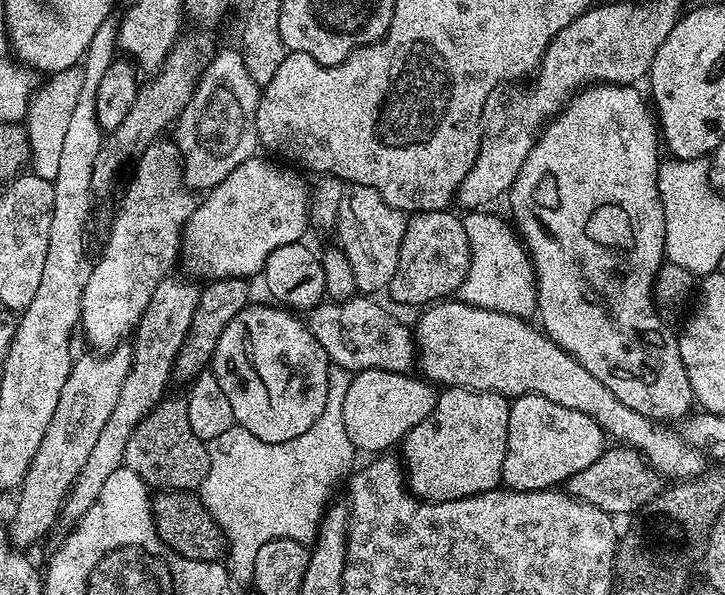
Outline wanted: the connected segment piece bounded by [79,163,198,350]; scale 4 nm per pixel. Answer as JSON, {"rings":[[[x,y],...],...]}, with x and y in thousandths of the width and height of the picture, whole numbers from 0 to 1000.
{"rings":[[[192,276],[149,383],[143,418],[113,471],[109,550],[116,551],[117,568],[132,588],[159,585],[186,553],[201,514],[207,514],[207,501],[212,501],[218,474],[228,471],[243,444],[254,376],[273,341],[247,297],[232,296],[218,276]]]}

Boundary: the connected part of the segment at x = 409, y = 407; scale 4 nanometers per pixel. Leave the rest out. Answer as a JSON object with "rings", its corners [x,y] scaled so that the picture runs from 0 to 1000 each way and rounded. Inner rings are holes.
{"rings":[[[502,622],[486,632],[472,686],[473,716],[492,758],[524,763],[556,741],[571,716],[582,709],[603,681],[606,654],[581,634],[532,622]]]}

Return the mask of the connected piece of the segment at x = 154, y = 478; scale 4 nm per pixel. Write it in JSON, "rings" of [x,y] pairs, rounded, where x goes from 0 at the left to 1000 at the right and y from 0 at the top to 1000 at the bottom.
{"rings":[[[228,664],[221,677],[211,682],[204,696],[188,716],[179,729],[179,739],[174,743],[174,763],[171,765],[171,785],[185,790],[190,803],[196,803],[206,817],[219,817],[226,824],[270,824],[284,803],[284,790],[290,790],[290,770],[287,750],[268,729],[266,718],[258,703],[258,676],[247,666]]]}

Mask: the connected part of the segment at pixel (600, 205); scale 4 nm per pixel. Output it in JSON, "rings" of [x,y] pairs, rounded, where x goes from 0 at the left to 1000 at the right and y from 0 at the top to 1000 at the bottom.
{"rings":[[[812,141],[810,148],[793,156],[779,175],[778,183],[750,210],[726,272],[720,272],[720,286],[712,304],[706,308],[706,319],[699,324],[698,336],[706,341],[705,368],[723,415],[728,420],[728,429],[734,434],[734,449],[739,452],[742,545],[750,563],[760,568],[770,582],[775,582],[775,588],[785,592],[799,612],[808,615],[808,622],[814,622],[814,629],[819,629],[819,635],[825,635],[825,642],[830,642],[830,649],[836,649],[841,662],[852,669],[852,676],[869,682],[869,689],[880,689],[880,696],[906,709],[927,709],[921,706],[937,709],[956,691],[957,667],[952,635],[946,629],[946,615],[941,608],[934,560],[923,539],[910,533],[899,503],[899,477],[905,472],[908,454],[919,440],[916,417],[919,366],[913,350],[913,333],[908,326],[913,235],[908,227],[908,203],[901,183],[890,156],[887,161],[883,151],[881,146],[863,141]]]}

